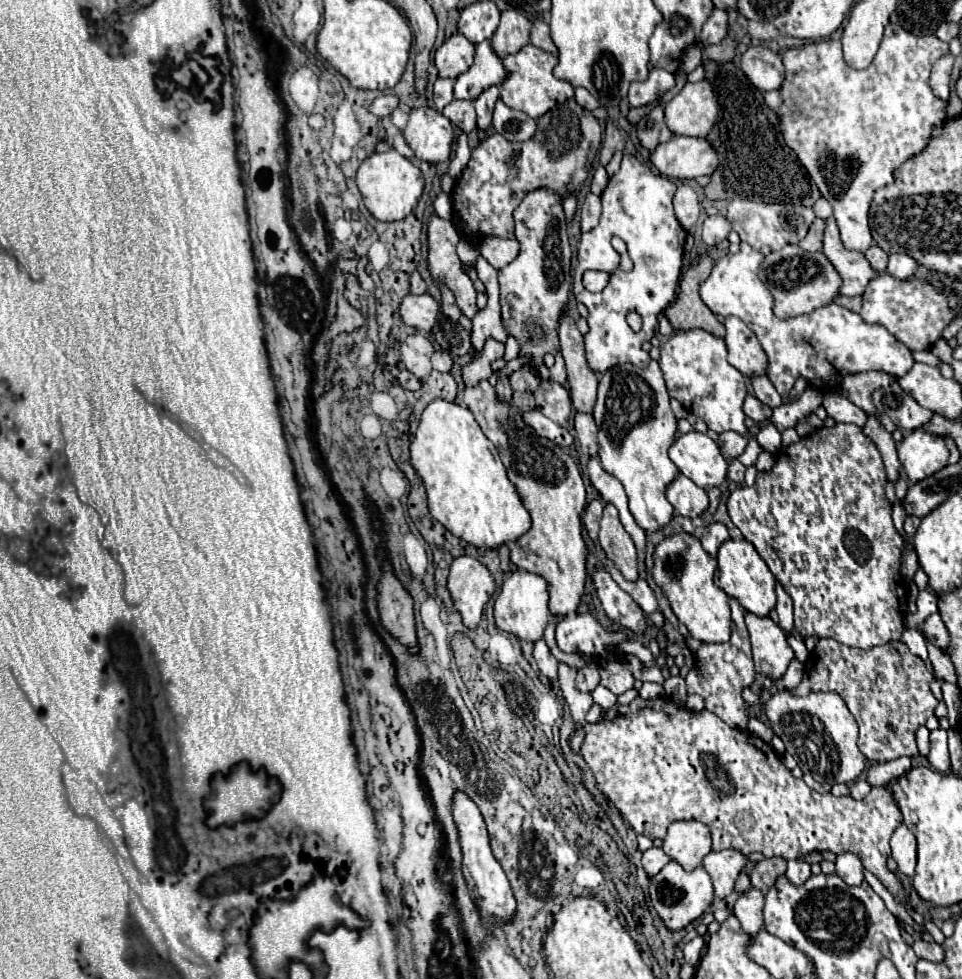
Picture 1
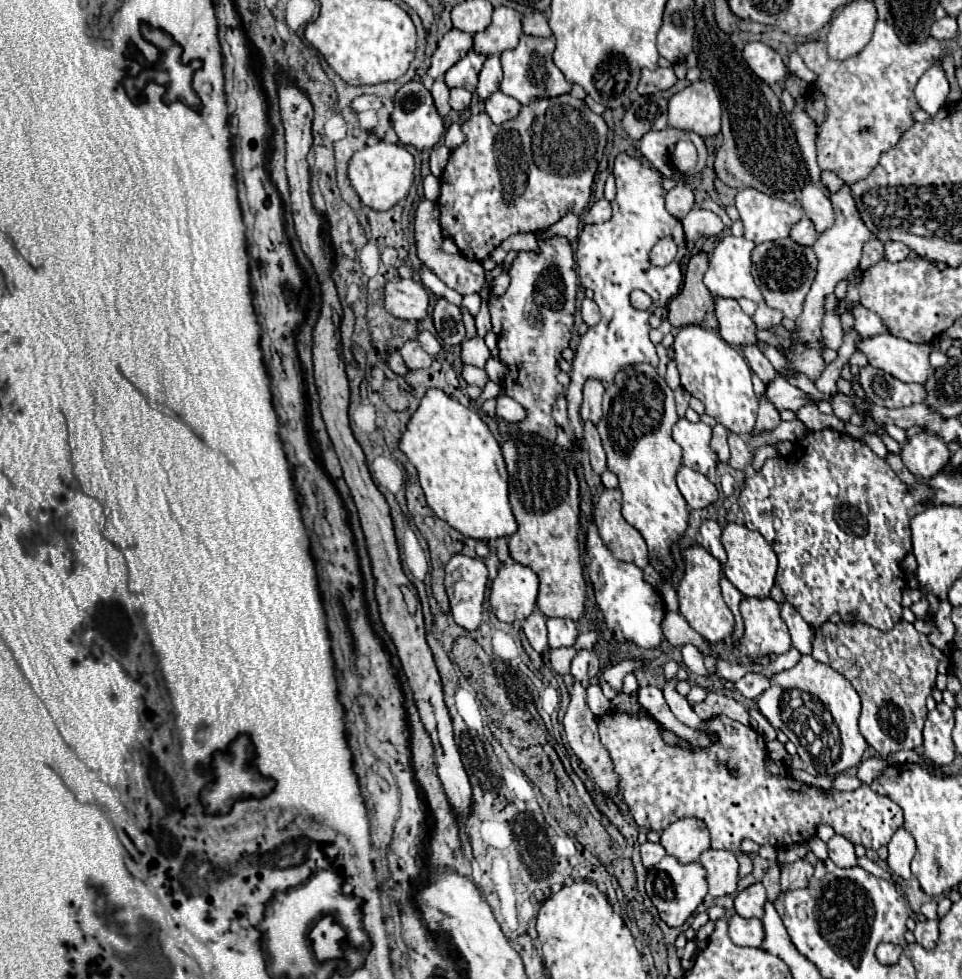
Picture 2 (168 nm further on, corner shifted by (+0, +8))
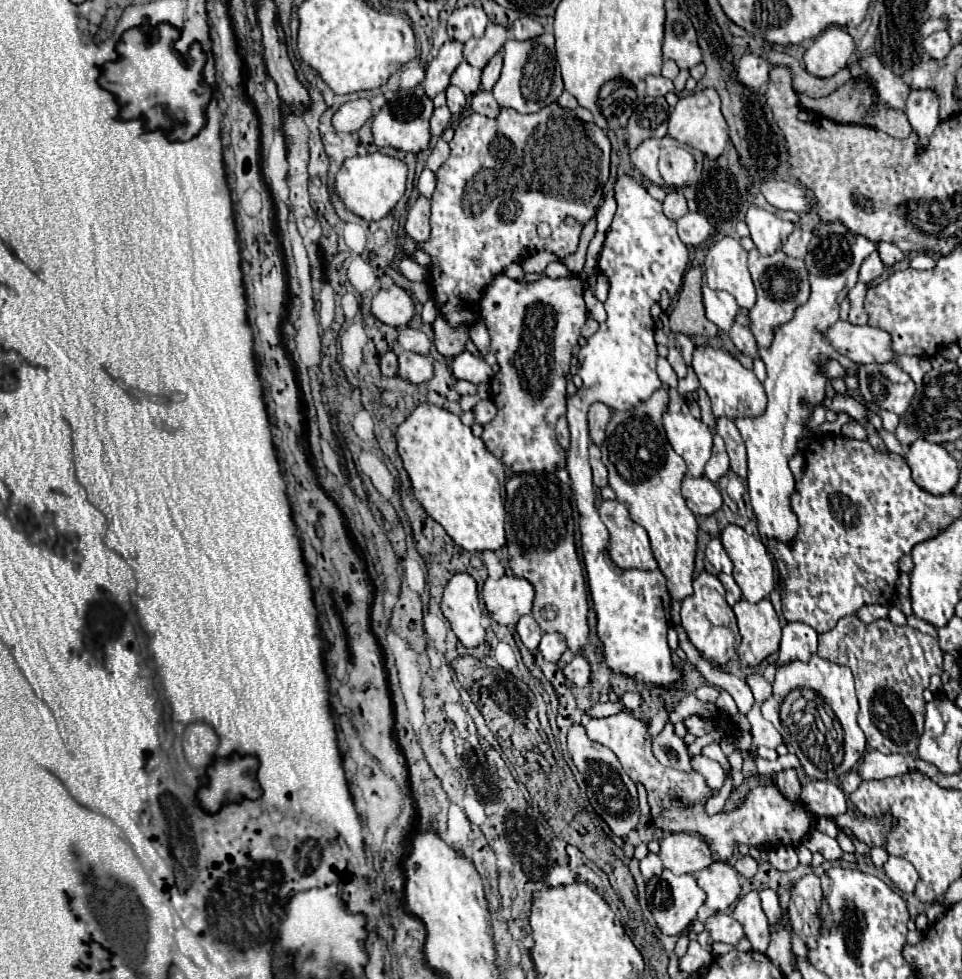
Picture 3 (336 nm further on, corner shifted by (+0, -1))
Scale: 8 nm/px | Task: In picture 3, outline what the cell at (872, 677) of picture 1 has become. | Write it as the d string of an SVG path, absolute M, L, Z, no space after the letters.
M851 614L841 618L833 630L819 634L817 654L831 662L841 662L853 670L857 698L859 698L857 720L861 730L867 736L867 744L873 750L879 750L883 754L893 754L893 752L909 754L909 756L917 754L917 738L921 738L923 720L925 720L923 690L929 686L931 674L943 672L943 650L939 648L939 640L919 630L915 632L911 626L903 626L903 628L895 626L891 620L865 624L857 618L857 614Z

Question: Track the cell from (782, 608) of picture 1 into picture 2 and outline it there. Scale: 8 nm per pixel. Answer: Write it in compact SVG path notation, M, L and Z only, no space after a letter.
M783 603L781 605L781 617L785 619L789 633L791 633L791 641L793 647L801 651L801 655L811 653L811 627L803 621L803 617L797 613L797 609L793 609L791 603Z

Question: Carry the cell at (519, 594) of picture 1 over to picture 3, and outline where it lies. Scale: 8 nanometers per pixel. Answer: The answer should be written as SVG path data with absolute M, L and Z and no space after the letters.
M505 574L499 580L487 578L481 590L489 616L509 630L515 628L523 614L531 614L533 594L533 586L527 580L511 574Z

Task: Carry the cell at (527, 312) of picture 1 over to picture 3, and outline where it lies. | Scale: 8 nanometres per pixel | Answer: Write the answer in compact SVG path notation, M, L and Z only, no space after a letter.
M579 276L569 278L547 278L533 284L511 284L495 278L493 286L483 294L481 318L487 324L491 346L495 350L501 370L491 378L491 400L497 406L497 416L483 426L481 440L485 448L497 456L513 474L529 472L555 472L565 468L565 450L557 442L555 424L559 416L567 412L567 372L571 366L573 348L581 338L581 328L587 322L587 308L583 302L583 282Z

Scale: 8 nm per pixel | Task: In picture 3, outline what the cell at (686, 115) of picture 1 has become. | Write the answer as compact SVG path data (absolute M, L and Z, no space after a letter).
M703 90L703 92L693 92L677 102L669 116L669 136L689 144L697 150L701 150L709 158L719 158L725 152L727 140L729 140L729 130L727 122L721 114L721 100L715 90Z

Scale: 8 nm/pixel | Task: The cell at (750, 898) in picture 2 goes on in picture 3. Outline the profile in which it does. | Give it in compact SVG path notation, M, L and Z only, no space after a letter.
M749 892L737 902L733 918L743 926L745 938L753 944L753 950L765 952L769 946L769 924L757 892Z

